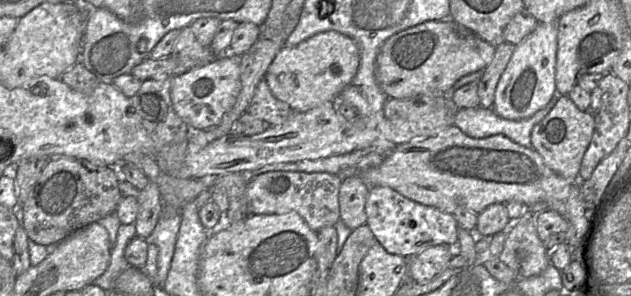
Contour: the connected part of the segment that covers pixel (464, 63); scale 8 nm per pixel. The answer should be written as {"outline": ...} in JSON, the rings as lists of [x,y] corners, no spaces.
{"outline":[[[452,19],[426,21],[389,37],[376,58],[376,80],[388,98],[409,99],[417,96],[447,96],[455,82],[476,71],[483,70],[493,59],[495,48]]]}

